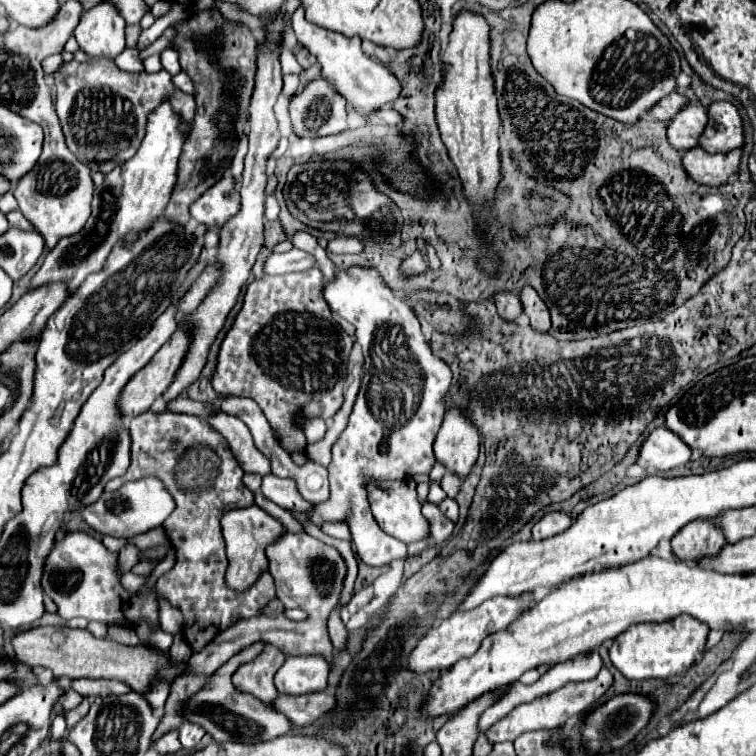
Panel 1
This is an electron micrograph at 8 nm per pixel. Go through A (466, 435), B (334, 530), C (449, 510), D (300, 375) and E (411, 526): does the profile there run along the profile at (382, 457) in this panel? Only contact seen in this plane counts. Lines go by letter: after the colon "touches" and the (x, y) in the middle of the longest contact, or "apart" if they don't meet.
A: touches (436, 436)
B: touches (345, 524)
C: apart
D: touches (328, 303)
E: touches (374, 516)

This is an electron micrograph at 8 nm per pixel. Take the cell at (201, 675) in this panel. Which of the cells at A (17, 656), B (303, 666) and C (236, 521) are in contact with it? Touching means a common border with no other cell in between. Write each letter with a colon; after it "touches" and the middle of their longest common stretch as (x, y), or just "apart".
A: touches (180, 673)
B: touches (312, 654)
C: touches (269, 545)

